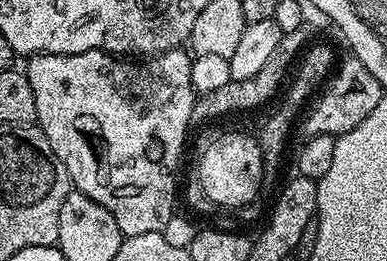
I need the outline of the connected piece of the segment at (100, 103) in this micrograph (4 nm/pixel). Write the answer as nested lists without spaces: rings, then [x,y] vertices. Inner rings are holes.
[[[186,49],[166,51],[162,55],[155,55],[145,61],[131,61],[126,57],[111,55],[108,51],[85,51],[71,55],[31,55],[25,60],[24,74],[28,85],[32,85],[32,97],[36,97],[36,113],[34,118],[37,126],[41,127],[44,137],[52,145],[56,157],[64,161],[64,169],[68,169],[73,190],[82,191],[92,201],[104,205],[112,217],[116,217],[116,225],[120,225],[123,236],[139,235],[140,233],[156,233],[163,231],[165,225],[176,213],[174,207],[174,174],[178,171],[178,162],[182,159],[182,146],[186,143],[186,130],[192,127],[190,118],[196,92],[192,85],[192,65],[194,59]]]

